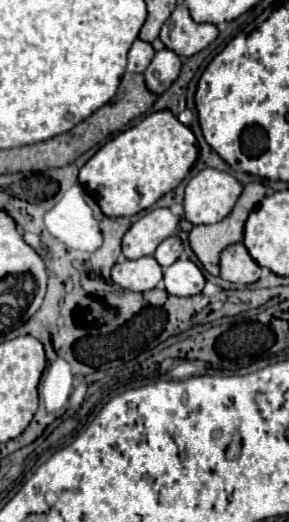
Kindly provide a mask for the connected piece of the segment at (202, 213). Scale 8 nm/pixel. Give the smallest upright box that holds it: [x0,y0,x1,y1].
[185,168,243,224]

